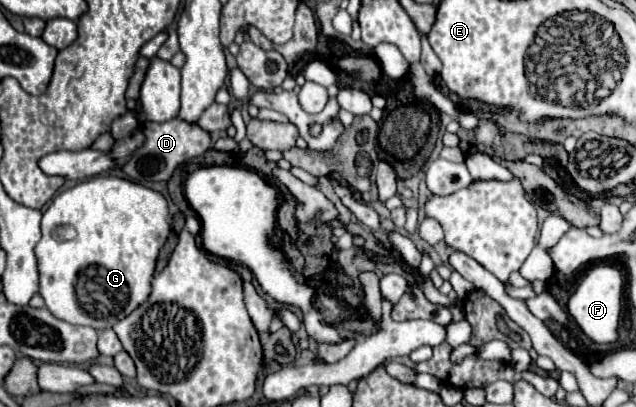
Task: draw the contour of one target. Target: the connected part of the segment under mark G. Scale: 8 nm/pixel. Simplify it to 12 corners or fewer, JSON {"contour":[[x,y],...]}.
{"contour":[[85,179],[43,213],[39,295],[113,327],[149,297],[161,193]]}

